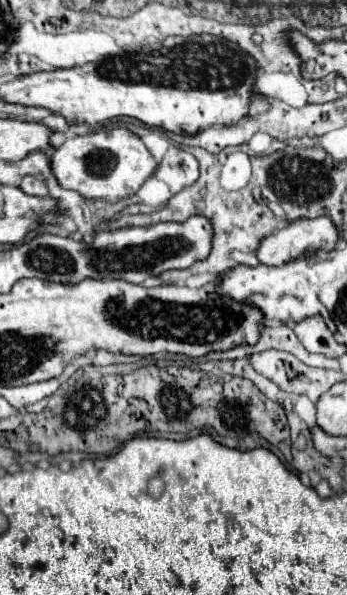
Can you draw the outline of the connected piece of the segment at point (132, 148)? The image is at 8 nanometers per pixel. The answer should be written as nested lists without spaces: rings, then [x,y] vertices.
[[[124,127],[68,137],[62,147],[54,149],[50,161],[52,173],[64,189],[72,189],[84,199],[104,199],[110,203],[132,197],[158,167],[142,139]]]

